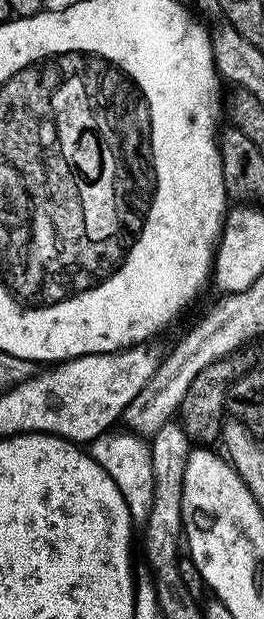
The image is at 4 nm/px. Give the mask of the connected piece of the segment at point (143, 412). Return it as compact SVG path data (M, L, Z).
M203 325L197 329L197 333L186 332L181 342L170 351L162 360L161 365L155 371L155 375L131 399L131 403L125 409L123 425L126 425L133 433L145 437L136 437L133 433L117 433L110 431L99 435L88 446L89 456L115 479L115 487L119 487L119 495L123 495L123 503L127 503L127 511L134 522L143 523L149 517L151 511L151 499L155 495L155 477L151 471L151 451L150 442L146 439L152 439L163 427L163 423L174 420L178 416L178 409L183 403L183 397L187 392L187 387L195 380L195 375L199 374L208 364L214 360L229 355L229 345L225 345L225 337L217 333L217 325Z

